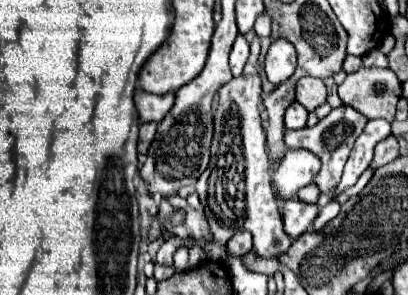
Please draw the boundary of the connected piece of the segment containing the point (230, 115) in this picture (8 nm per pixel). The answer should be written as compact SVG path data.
M260 40L250 42L250 58L242 76L232 78L220 88L220 102L214 118L212 158L206 172L196 182L196 192L206 210L212 240L226 244L238 230L252 234L252 252L260 258L276 258L284 254L292 240L282 230L282 218L270 186L270 158L266 154L266 138L258 112L262 84L258 76Z

